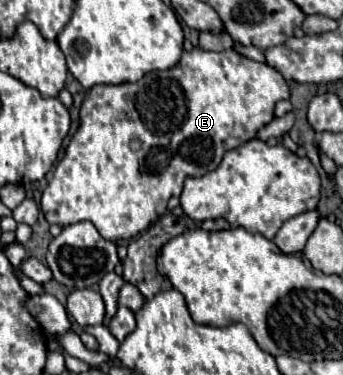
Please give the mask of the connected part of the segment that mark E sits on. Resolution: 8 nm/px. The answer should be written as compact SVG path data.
M193 49L191 53L185 51L179 65L169 69L169 71L151 71L137 83L125 83L125 85L117 85L117 87L115 85L95 85L81 103L79 127L77 127L75 135L71 137L71 141L65 149L65 157L57 163L55 175L49 181L49 185L41 197L41 209L45 213L45 219L49 223L59 223L63 227L67 227L71 223L79 223L79 221L91 221L97 227L97 231L113 243L117 243L121 239L135 239L139 233L143 233L153 221L157 221L167 211L169 197L173 197L173 195L179 197L185 177L201 177L201 175L217 169L223 153L247 143L249 139L253 139L255 133L273 119L275 103L281 99L287 99L287 97L289 97L289 87L287 87L287 81L283 79L283 75L279 71L275 71L273 67L269 67L265 63L247 59L233 49L219 51L219 53L201 51L201 49Z

